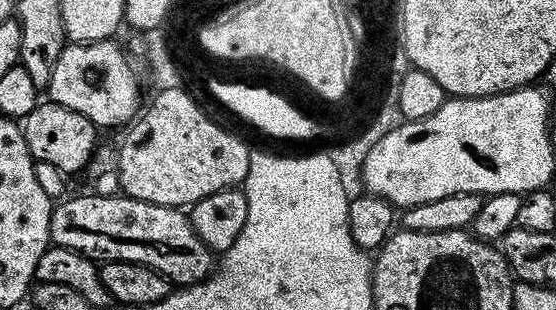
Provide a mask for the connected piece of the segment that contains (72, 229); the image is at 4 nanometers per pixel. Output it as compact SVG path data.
M71 197L53 207L49 240L59 247L79 251L98 263L130 261L158 269L174 286L197 285L215 269L215 254L199 239L195 227L180 208L147 203L134 197Z

